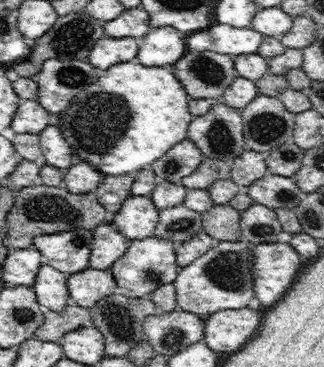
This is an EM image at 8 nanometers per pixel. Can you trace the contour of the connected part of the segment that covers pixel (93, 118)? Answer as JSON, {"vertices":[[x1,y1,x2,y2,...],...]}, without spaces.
{"vertices":[[121,62,117,66,110,66,93,86,87,84,81,90,64,112,59,114,58,126,74,154,100,170,103,175,138,173,187,137,187,126,195,117,187,110,187,100,190,98,185,92,173,72,157,66,147,68,139,62]]}

